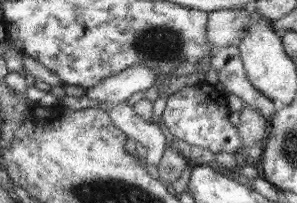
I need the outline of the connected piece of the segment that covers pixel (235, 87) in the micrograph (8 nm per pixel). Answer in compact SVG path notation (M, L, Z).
M238 48L217 49L209 59L211 67L217 72L220 84L224 84L224 93L235 94L244 101L245 106L261 110L270 127L271 118L279 105L251 85Z

